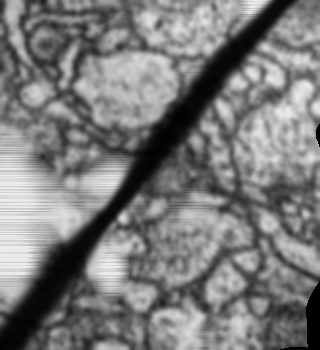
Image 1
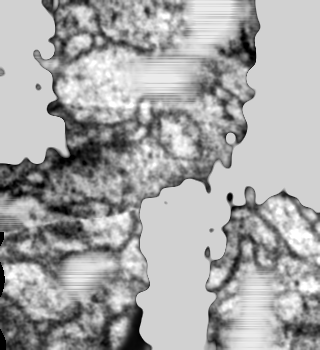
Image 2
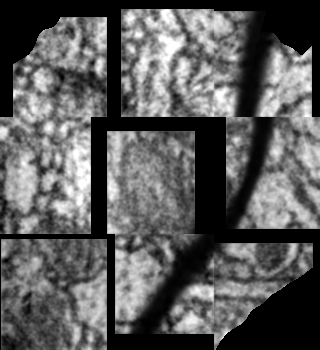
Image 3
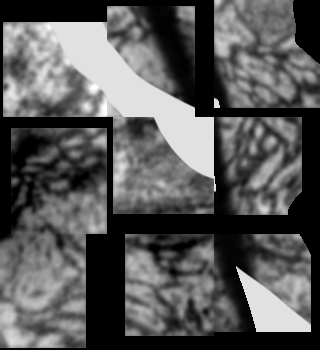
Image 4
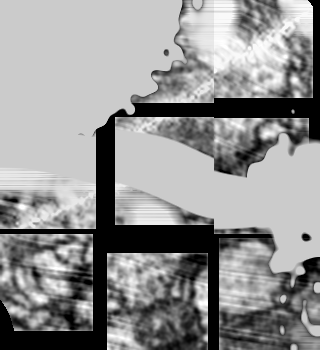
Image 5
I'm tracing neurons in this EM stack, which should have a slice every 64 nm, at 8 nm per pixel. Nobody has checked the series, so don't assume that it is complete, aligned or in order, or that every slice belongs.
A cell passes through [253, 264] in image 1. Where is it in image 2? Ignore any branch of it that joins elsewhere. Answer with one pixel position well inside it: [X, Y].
[265, 259]

